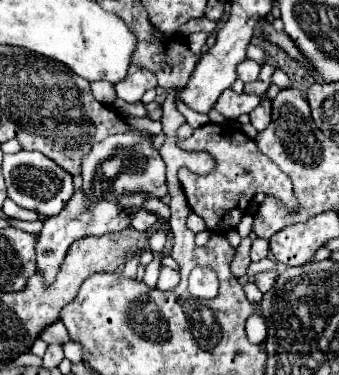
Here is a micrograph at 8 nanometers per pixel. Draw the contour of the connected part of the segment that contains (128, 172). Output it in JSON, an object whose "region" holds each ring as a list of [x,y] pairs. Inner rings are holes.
{"region":[[[138,130],[122,132],[108,136],[92,146],[92,150],[82,160],[82,178],[84,184],[60,214],[44,220],[42,230],[36,236],[36,272],[44,276],[46,286],[56,280],[60,264],[72,242],[84,236],[102,236],[110,232],[120,232],[130,226],[132,216],[124,212],[118,204],[118,198],[124,194],[146,194],[150,198],[162,198],[168,194],[166,190],[166,164],[160,152],[152,146],[150,136],[140,136]]]}

